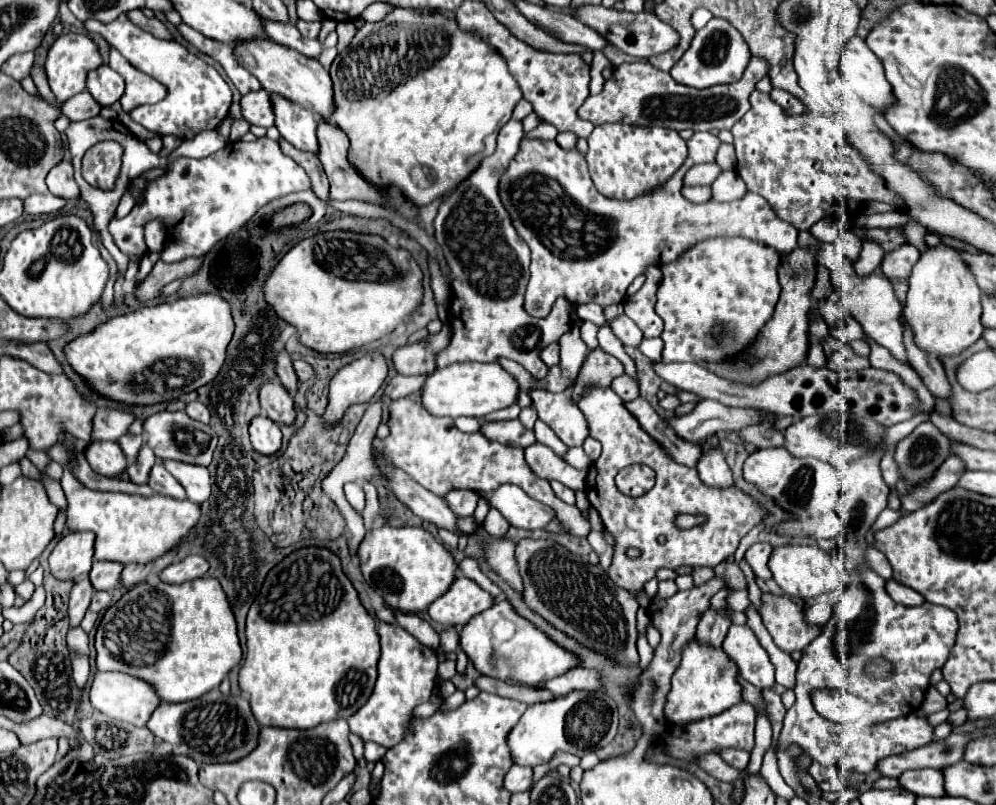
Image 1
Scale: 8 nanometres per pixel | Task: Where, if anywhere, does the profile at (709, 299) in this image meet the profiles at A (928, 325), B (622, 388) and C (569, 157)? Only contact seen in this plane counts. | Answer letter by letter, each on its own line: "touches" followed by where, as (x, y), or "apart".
A: apart
B: apart
C: touches (724, 237)

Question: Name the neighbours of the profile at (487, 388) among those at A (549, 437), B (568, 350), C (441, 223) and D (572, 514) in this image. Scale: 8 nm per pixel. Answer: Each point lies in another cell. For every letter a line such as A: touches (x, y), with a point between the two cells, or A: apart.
A: apart
B: apart
C: touches (466, 361)
D: touches (429, 412)

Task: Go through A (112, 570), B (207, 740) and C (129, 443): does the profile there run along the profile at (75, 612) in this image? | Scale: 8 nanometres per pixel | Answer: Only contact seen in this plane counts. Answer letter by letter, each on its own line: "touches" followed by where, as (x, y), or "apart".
A: touches (90, 583)
B: apart
C: apart

